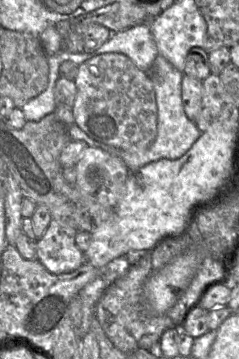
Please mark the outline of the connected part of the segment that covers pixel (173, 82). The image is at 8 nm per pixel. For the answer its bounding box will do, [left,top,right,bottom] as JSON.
[69,54,202,171]

